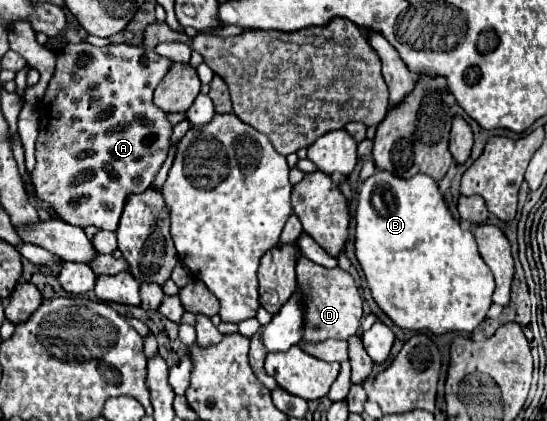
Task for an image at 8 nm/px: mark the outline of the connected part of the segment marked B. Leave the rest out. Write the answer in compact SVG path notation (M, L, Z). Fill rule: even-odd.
M376 171L360 185L356 209L356 257L366 275L368 289L378 307L402 329L442 335L450 331L472 333L492 305L494 277L478 253L472 231L464 231L448 211L436 181L428 175L400 179Z

